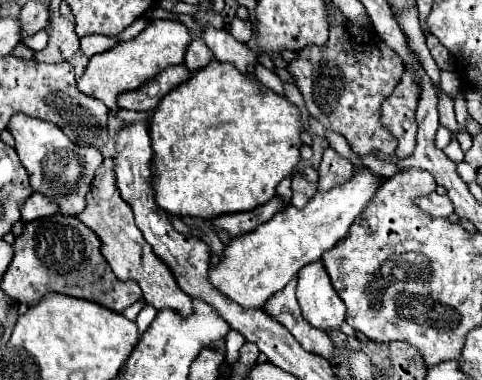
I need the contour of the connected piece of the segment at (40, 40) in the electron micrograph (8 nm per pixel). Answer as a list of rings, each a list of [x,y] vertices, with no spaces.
[[[50,24],[44,28],[44,30],[40,30],[40,32],[36,32],[34,36],[30,36],[30,38],[26,38],[24,40],[24,44],[28,46],[28,48],[32,48],[32,50],[44,50],[46,48],[46,42],[48,42],[48,28],[50,28]]]

